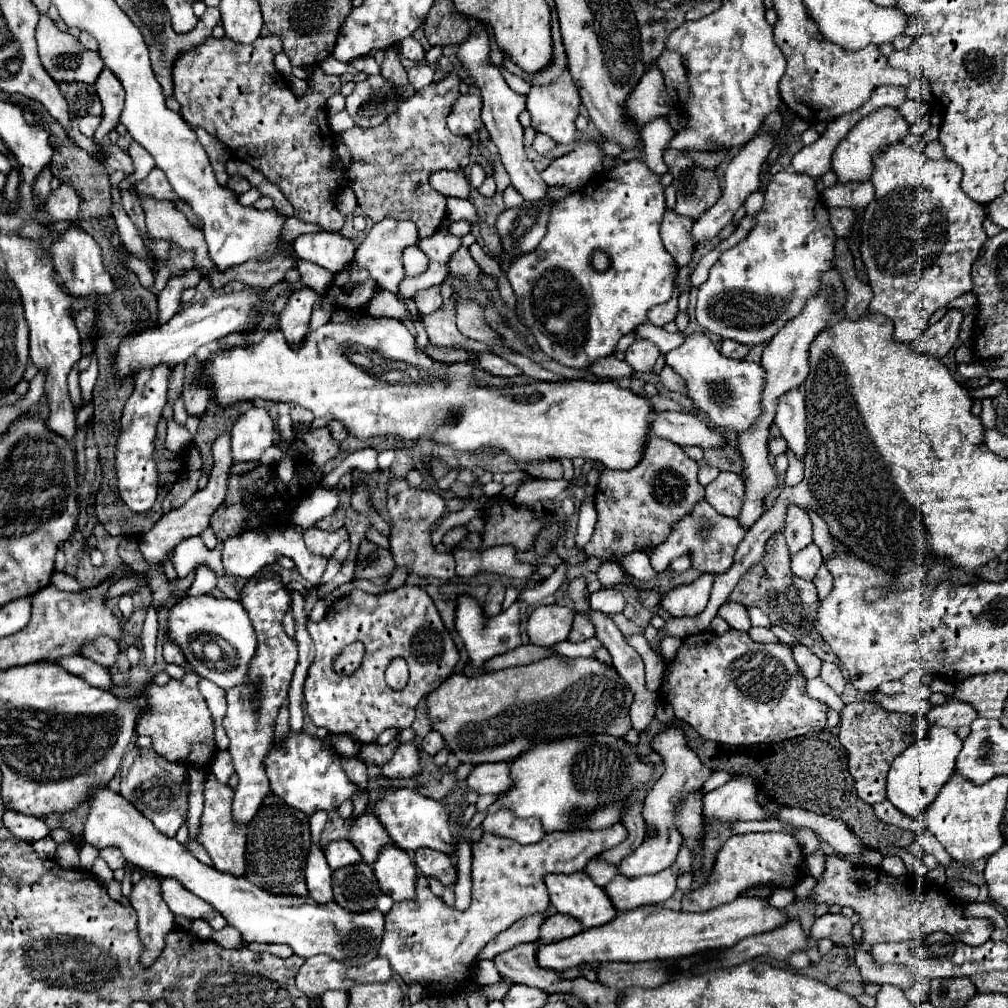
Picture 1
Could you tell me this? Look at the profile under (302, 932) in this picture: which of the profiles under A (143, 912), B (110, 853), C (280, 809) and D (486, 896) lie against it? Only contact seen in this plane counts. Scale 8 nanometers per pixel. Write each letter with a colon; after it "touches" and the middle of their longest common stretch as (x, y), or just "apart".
A: touches (153, 874)
B: touches (117, 848)
C: touches (271, 891)
D: touches (383, 934)

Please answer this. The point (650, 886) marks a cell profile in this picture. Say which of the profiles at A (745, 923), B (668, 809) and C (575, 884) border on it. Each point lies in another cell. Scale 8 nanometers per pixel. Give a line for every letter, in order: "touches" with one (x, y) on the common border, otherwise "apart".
A: touches (636, 907)
B: touches (654, 872)
C: touches (609, 899)

